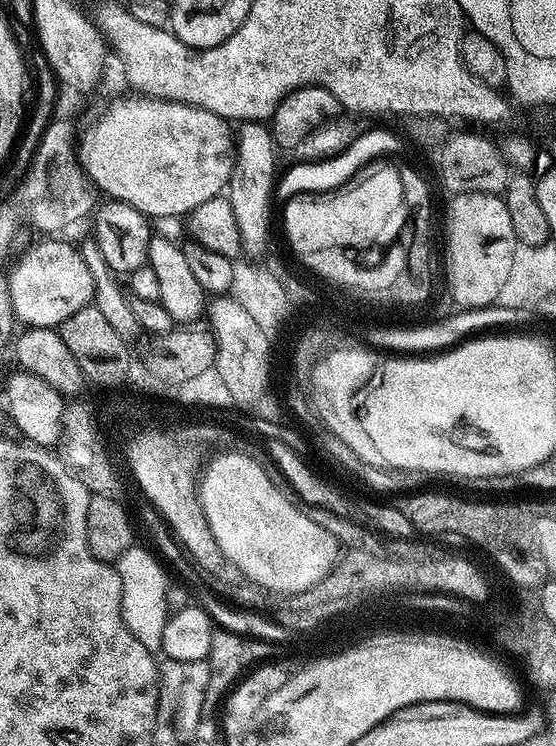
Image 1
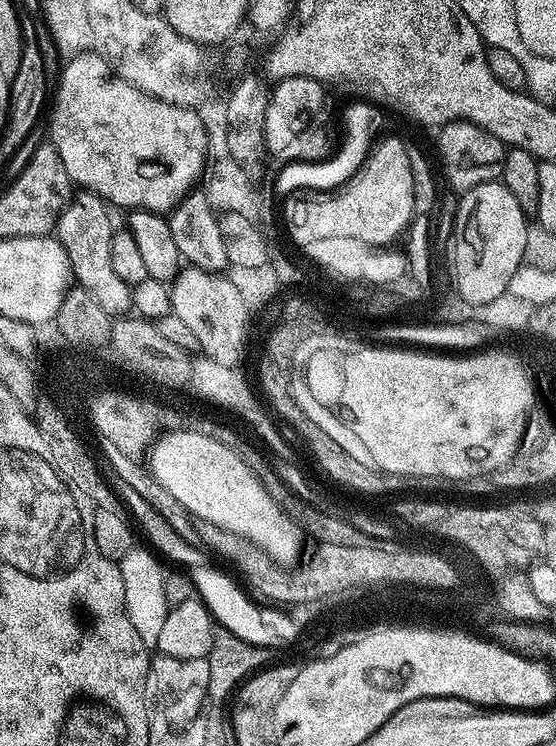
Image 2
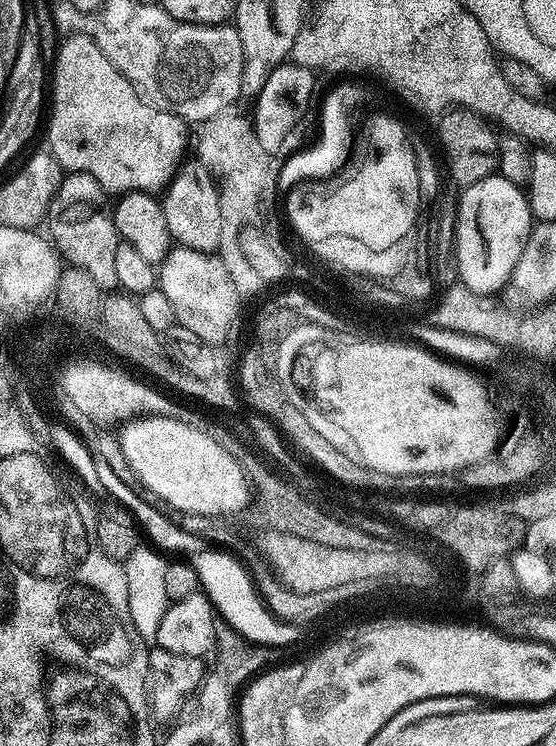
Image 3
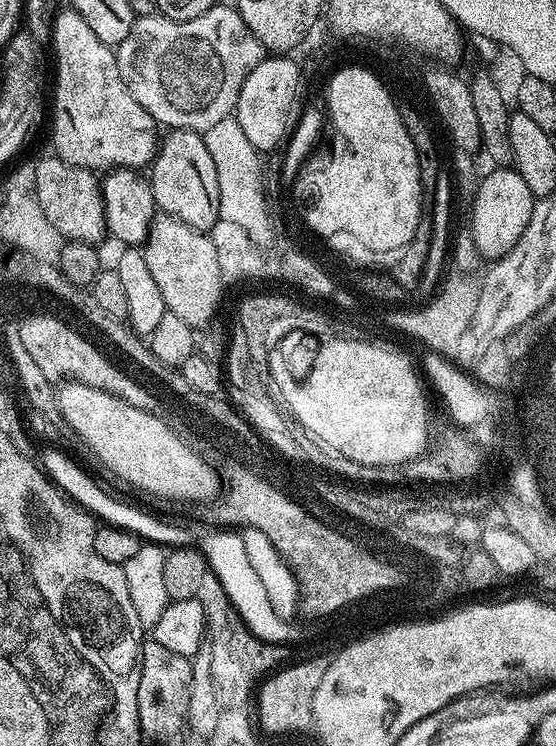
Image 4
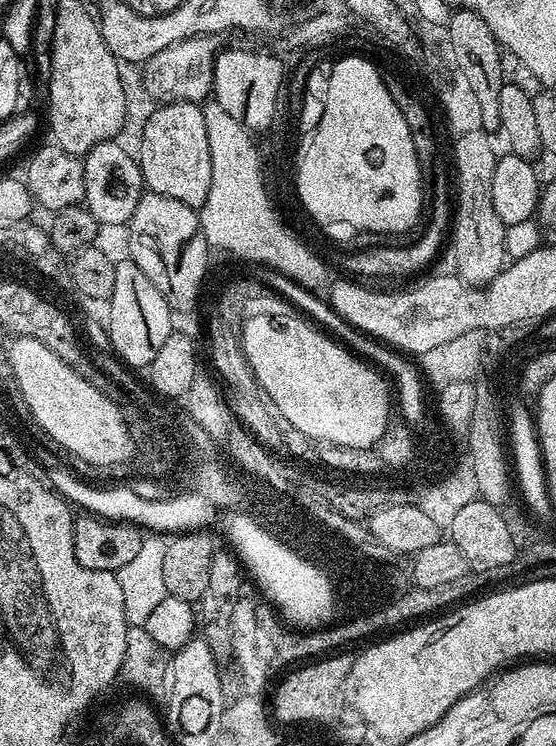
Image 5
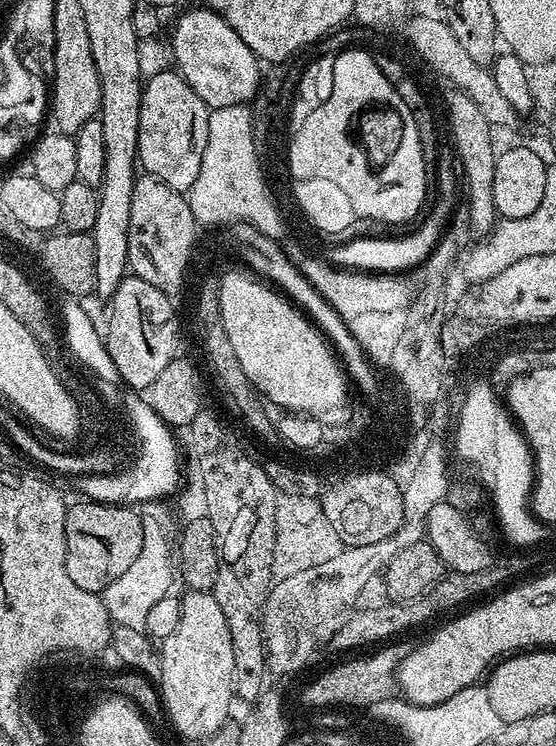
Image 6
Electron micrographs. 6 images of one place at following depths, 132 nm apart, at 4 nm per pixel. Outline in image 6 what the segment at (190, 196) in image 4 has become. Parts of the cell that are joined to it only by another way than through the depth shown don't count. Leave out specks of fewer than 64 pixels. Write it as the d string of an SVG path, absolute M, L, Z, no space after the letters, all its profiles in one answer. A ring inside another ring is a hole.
M176 70L145 79L140 94L138 114L138 164L147 175L166 182L175 192L188 193L202 170L202 154L208 141L208 105L194 94Z

